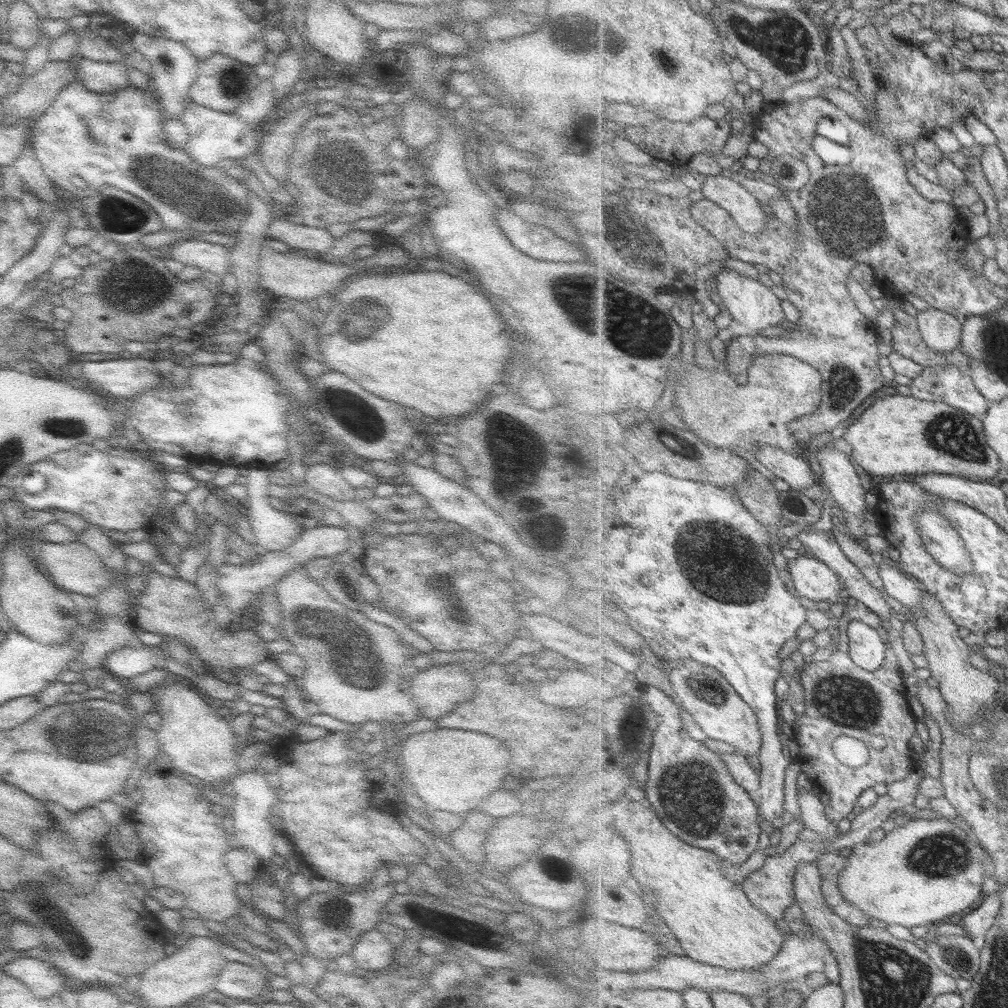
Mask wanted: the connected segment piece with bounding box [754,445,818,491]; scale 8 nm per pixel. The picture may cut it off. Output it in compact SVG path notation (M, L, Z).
M762 445L754 453L757 459L776 477L785 480L794 489L800 491L818 482L810 461L792 451Z

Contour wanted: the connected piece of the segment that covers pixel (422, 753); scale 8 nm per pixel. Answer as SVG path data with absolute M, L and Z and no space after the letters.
M438 728L409 736L402 743L400 767L406 769L405 779L412 782L418 796L436 806L438 810L448 812L468 812L496 792L504 776L508 776L510 750L494 736L470 730L452 730Z

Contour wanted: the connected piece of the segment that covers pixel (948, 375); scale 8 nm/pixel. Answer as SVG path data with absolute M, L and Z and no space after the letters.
M957 366L925 368L910 387L912 395L920 400L948 403L982 420L988 416L989 398L980 392L973 377Z

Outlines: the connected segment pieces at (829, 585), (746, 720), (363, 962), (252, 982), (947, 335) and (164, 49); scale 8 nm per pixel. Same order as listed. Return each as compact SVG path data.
M808 554L790 560L786 570L790 570L800 596L806 596L815 602L825 600L833 603L841 592L845 592L841 576L825 561Z
M686 660L668 675L681 708L693 716L708 737L730 743L738 748L736 753L741 756L760 756L764 733L757 710L737 692L717 668L700 664L696 660Z
M377 927L360 935L351 956L359 970L379 971L393 961L395 949L396 945L386 938L380 927Z
M227 961L218 975L214 989L224 996L250 1001L258 994L269 994L270 986L264 983L264 975L258 969L248 964Z
M930 307L916 317L930 348L942 354L960 348L965 325L955 314Z
M132 34L133 49L145 54L151 62L153 71L151 86L160 99L163 113L168 119L180 119L189 98L189 88L198 74L199 60L189 48L176 40L156 38L148 34Z

